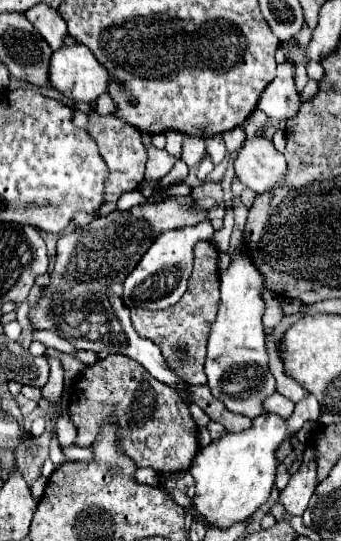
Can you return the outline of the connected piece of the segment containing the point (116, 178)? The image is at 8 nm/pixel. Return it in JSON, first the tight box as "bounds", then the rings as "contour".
{"bounds":[85,111,147,205],"contour":[[[97,111],[89,113],[89,123],[87,123],[85,131],[97,143],[99,155],[103,157],[103,161],[109,169],[109,177],[105,179],[105,201],[101,205],[117,203],[117,199],[125,191],[135,191],[139,187],[139,183],[143,181],[145,163],[147,163],[147,149],[141,143],[141,133],[137,129],[133,129],[131,125],[123,123],[121,119],[117,119],[115,115],[99,115]]]}

